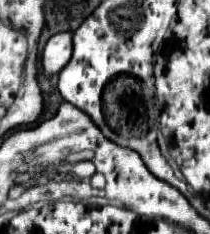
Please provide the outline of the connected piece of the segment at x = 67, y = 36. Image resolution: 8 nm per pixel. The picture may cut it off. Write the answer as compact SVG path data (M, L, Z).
M61 32L61 34L55 34L45 50L43 50L43 56L41 56L41 72L45 76L53 76L57 72L61 72L61 68L69 62L71 58L71 48L73 48L73 32Z

